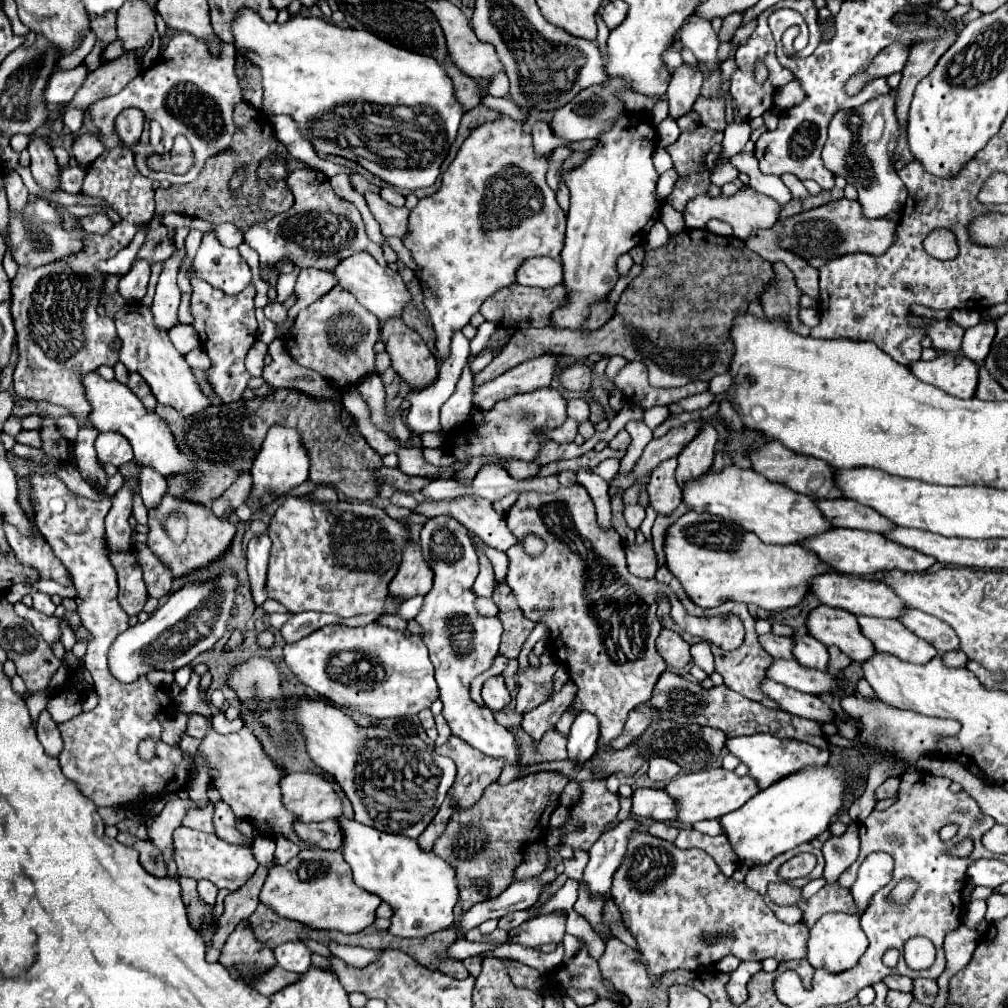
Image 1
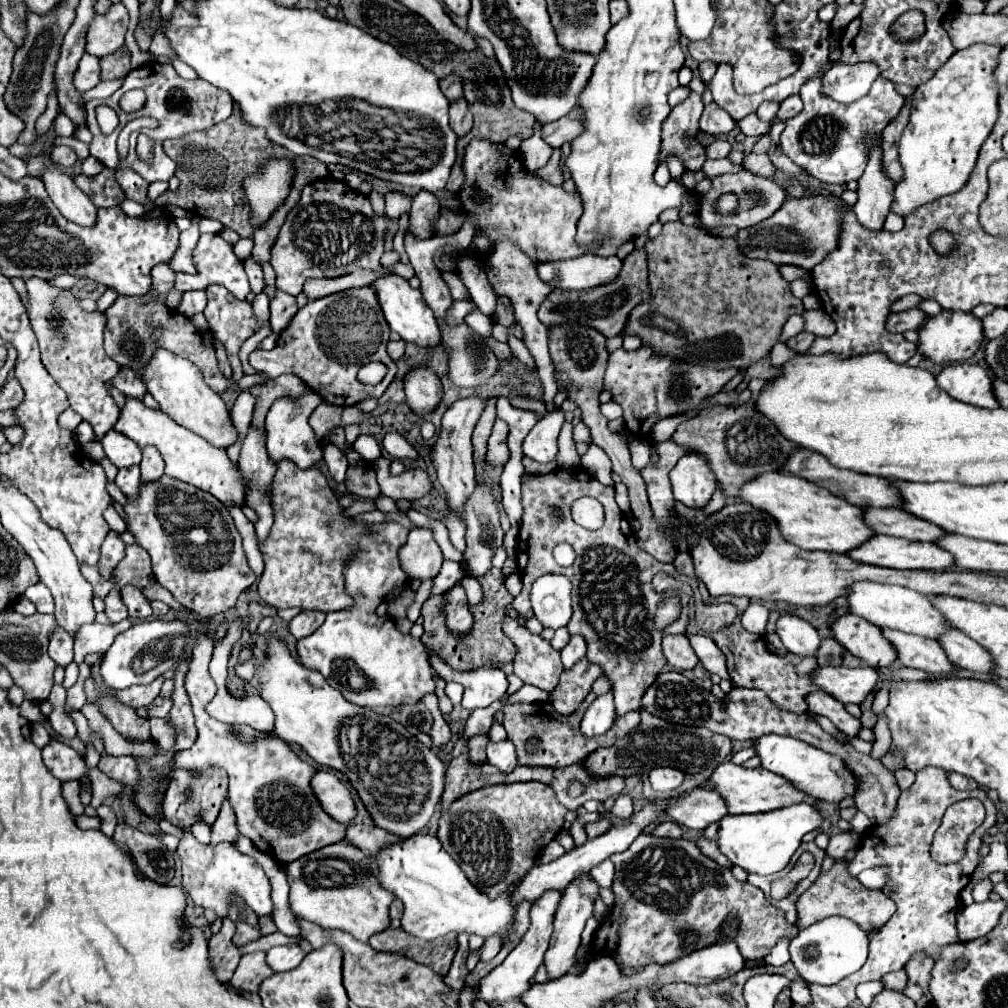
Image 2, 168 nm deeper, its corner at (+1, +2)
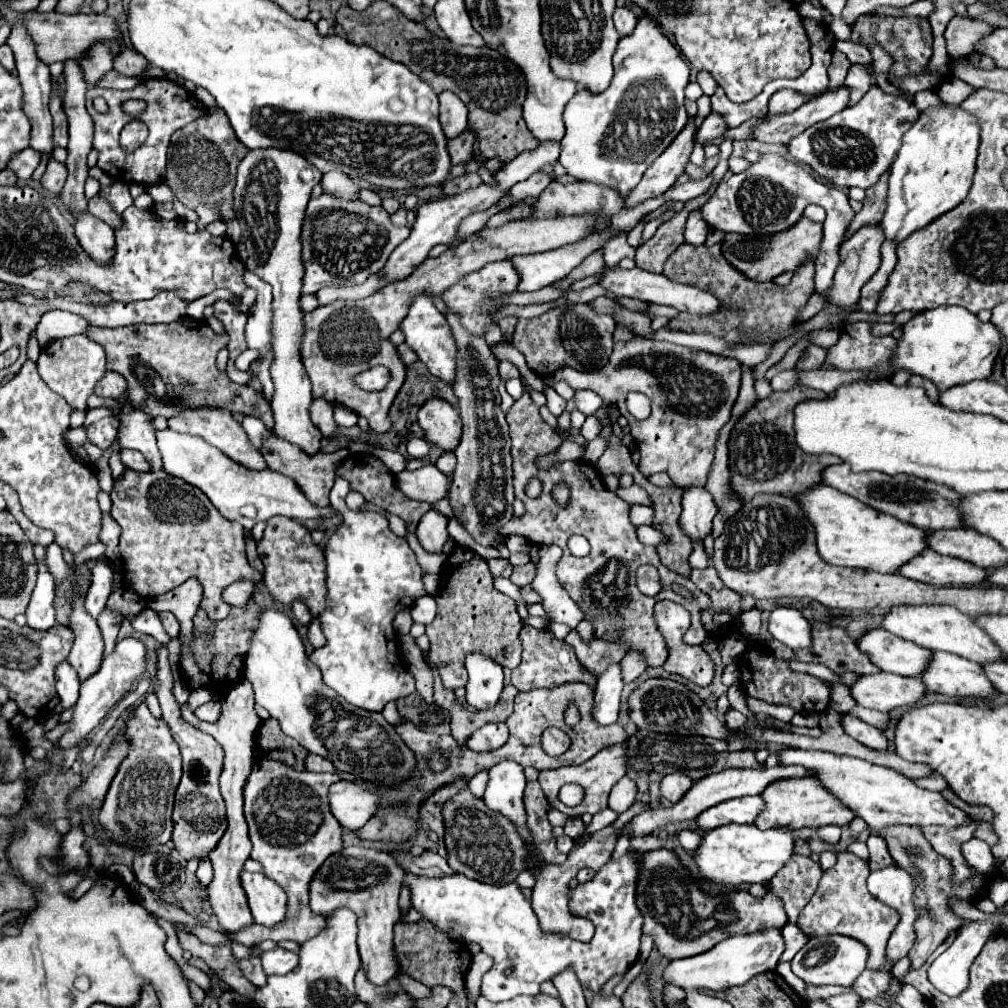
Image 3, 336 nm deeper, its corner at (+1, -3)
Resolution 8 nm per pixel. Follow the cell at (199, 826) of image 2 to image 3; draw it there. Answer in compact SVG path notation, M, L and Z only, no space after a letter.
M202 857L202 859L200 859L196 877L198 877L204 885L208 885L208 881L212 879L212 865L210 865L210 859L208 859L208 857Z

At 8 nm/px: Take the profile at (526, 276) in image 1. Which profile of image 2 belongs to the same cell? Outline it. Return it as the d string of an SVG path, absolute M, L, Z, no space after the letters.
M580 256L574 260L542 262L538 264L538 274L542 280L554 284L562 290L584 290L602 284L612 284L622 270L622 260L618 256Z

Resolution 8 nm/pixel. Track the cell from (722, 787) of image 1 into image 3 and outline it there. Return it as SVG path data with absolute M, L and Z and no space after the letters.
M800 777L800 779L778 779L770 783L762 795L766 803L764 811L756 817L756 825L760 829L768 829L774 825L786 825L790 829L800 829L800 827L824 827L824 825L846 825L850 823L856 815L854 811L846 809L838 799L834 799L818 781L812 777Z

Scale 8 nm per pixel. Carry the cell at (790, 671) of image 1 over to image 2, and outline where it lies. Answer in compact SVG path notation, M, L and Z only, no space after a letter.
M828 666L828 668L818 668L812 674L812 680L820 686L820 690L826 690L844 704L848 702L860 704L876 688L878 672L870 666L858 666L858 668Z

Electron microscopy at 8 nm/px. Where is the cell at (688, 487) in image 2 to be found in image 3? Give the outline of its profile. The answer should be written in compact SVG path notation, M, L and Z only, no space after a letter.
M686 487L682 495L680 525L692 541L702 541L712 531L712 519L718 507L706 487Z

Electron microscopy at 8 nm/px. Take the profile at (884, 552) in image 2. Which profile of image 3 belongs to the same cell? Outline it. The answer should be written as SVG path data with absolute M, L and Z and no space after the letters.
M924 549L920 555L910 559L898 569L900 575L908 579L916 579L922 583L930 583L936 587L950 585L974 585L984 581L986 571L972 565L970 561L962 561L956 557L944 557L934 553L932 549Z

